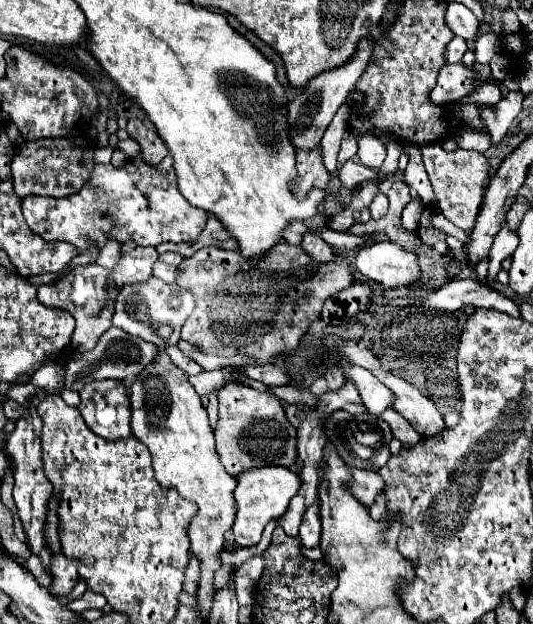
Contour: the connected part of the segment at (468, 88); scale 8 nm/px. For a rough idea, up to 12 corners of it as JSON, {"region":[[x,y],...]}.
{"region":[[446,64],[432,90],[434,104],[472,96],[484,82],[476,68]]}

